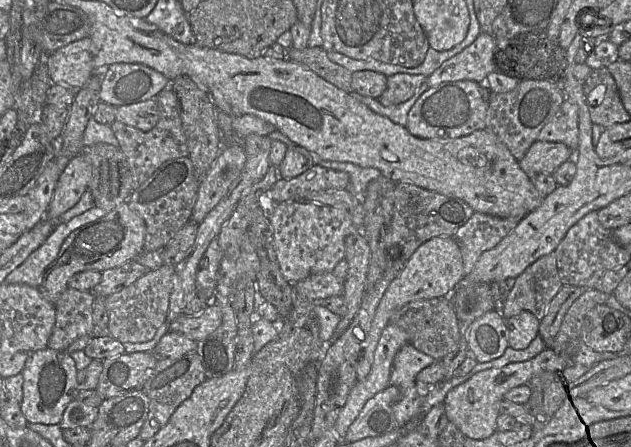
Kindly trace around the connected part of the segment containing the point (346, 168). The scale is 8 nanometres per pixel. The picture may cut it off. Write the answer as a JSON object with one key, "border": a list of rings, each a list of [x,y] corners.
{"border":[[[306,148],[305,151],[310,155],[314,165],[346,172],[350,178],[347,190],[356,197],[363,197],[368,184],[381,176],[381,172],[376,168],[361,167],[350,162],[327,161],[313,151]]]}

